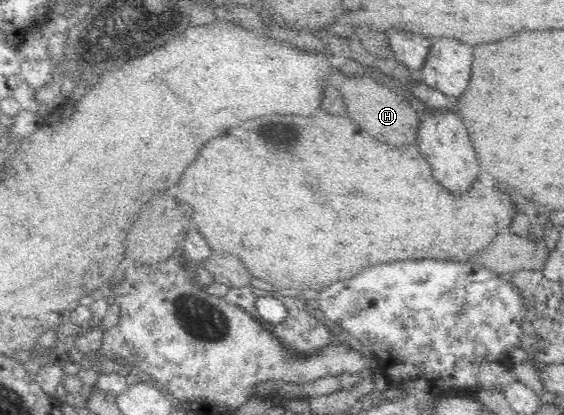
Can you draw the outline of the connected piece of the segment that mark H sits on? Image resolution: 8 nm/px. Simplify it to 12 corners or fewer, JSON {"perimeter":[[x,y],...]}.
{"perimeter":[[367,74],[346,76],[349,116],[373,138],[417,138],[415,104]]}

